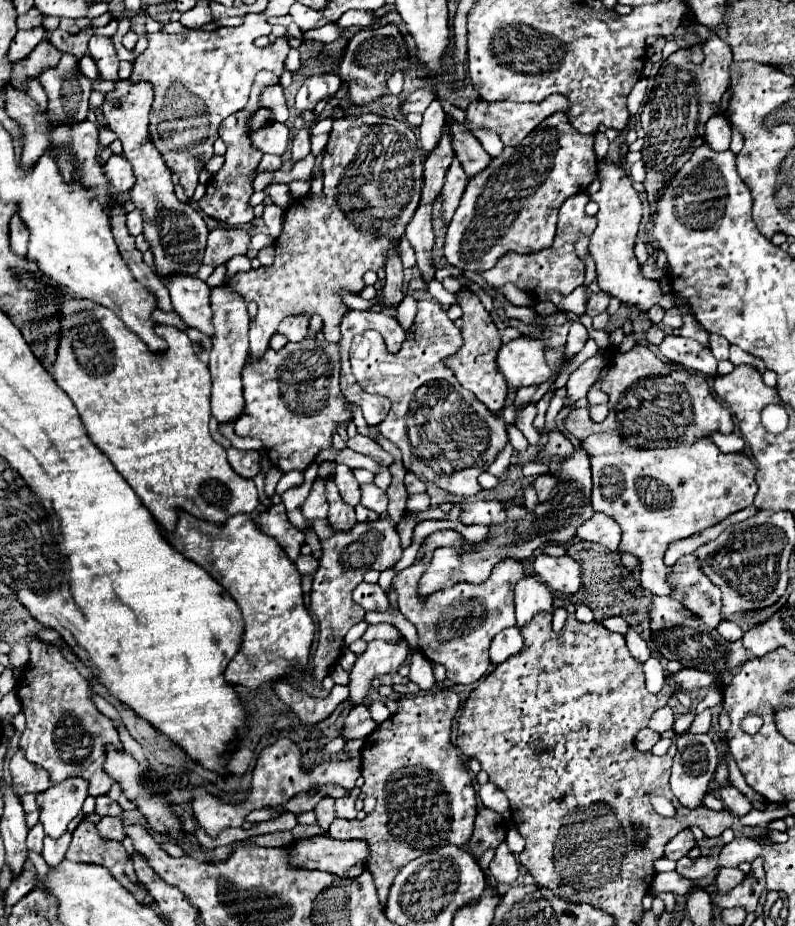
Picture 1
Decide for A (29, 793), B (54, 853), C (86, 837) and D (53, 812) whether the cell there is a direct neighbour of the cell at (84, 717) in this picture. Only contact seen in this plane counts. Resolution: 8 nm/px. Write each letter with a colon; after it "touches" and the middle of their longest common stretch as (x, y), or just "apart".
A: touches (36, 763)
B: apart
C: apart
D: touches (75, 776)

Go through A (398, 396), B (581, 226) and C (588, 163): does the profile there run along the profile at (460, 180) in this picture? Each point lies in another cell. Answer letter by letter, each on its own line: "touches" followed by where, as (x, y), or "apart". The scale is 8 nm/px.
A: apart
B: apart
C: touches (460, 200)

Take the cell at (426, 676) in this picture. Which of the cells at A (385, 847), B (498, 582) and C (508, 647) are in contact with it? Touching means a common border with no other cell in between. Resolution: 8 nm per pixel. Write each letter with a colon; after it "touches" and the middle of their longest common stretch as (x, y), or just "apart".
A: touches (429, 691)
B: touches (425, 656)
C: apart

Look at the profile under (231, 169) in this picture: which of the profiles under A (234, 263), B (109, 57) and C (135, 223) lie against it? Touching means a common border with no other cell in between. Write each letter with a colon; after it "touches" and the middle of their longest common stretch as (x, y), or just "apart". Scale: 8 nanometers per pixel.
A: apart
B: apart
C: apart

